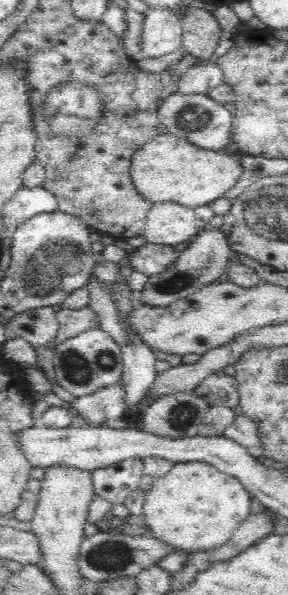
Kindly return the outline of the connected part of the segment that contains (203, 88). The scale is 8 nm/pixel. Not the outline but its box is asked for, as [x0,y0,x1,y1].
[174,61,223,96]

